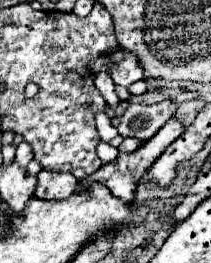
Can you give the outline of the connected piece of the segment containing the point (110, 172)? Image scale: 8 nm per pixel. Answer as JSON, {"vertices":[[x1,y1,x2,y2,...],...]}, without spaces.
{"vertices":[[172,118,170,122,166,122,166,124,162,126,162,132,158,132,158,136,154,136,154,138,150,138,150,140,142,142,138,150,128,152,128,154,120,152,120,154,118,154,118,158,116,158,116,162,102,164,102,166,98,168,98,172,94,172,92,176,88,176,88,178,80,180,80,184,78,184,78,186,80,186,80,190,90,190,90,186,92,186,94,182,100,182,100,184,104,184,104,186,112,192,112,196,120,198,122,202,128,202,128,204,130,204,130,202,134,202,136,188,138,188,138,184,140,184,140,180,142,180,144,172,146,172,146,170,156,162,156,158,164,152,164,148,168,148,168,146,170,146,178,136,182,136,182,132,184,132,184,124,182,124,182,120]]}

